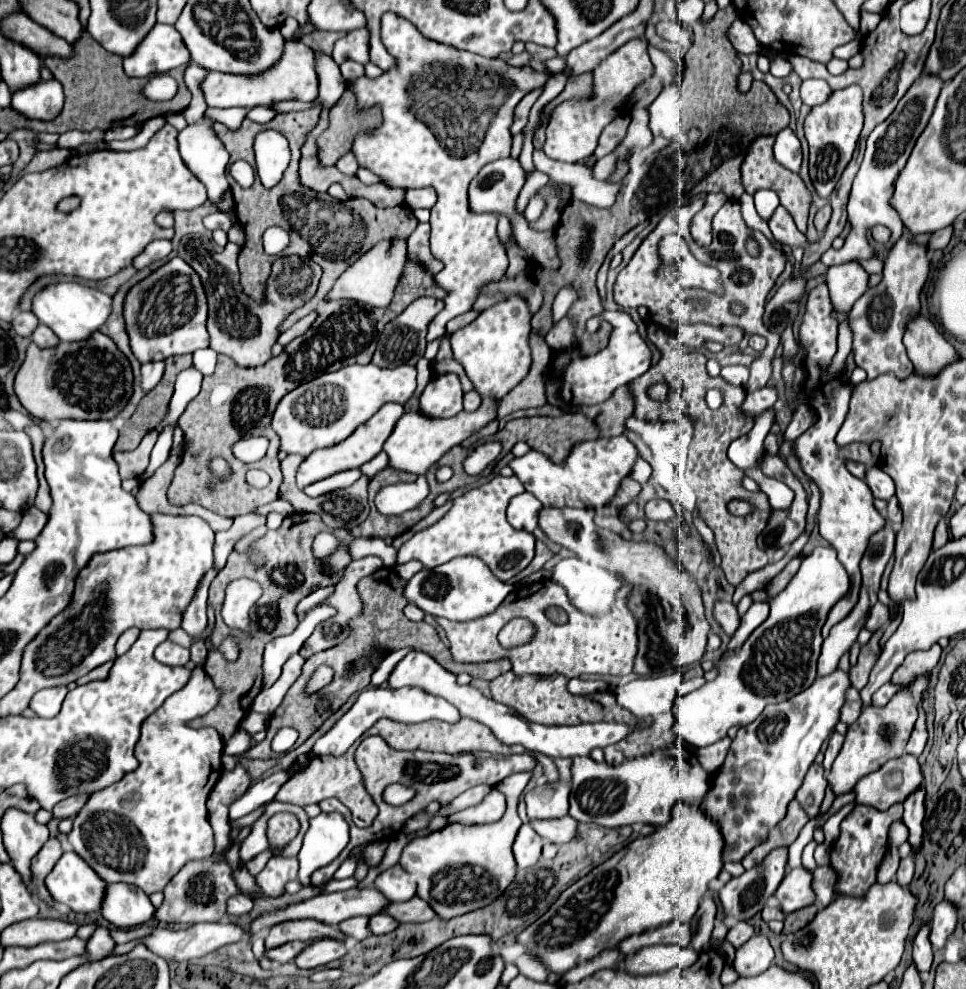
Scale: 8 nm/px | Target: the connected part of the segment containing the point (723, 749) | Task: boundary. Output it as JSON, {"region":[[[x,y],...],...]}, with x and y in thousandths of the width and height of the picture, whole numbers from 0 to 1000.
{"region":[[[748,745],[744,751],[738,751],[738,753],[732,753],[728,757],[722,757],[722,767],[728,776],[732,776],[732,780],[740,782],[751,765],[753,765],[753,759],[755,759],[755,753],[757,753],[757,747],[755,745]]]}

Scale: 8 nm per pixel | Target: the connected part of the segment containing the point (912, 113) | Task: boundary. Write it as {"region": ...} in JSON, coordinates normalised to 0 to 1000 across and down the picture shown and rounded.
{"region":[[[953,76],[939,92],[939,96],[931,102],[929,110],[924,112],[922,118],[918,118],[912,126],[908,126],[902,137],[898,139],[898,151],[895,151],[895,161],[891,165],[891,171],[883,183],[883,191],[881,191],[881,199],[879,199],[879,223],[883,228],[883,234],[879,236],[879,240],[875,242],[875,248],[869,254],[854,254],[850,258],[850,266],[860,270],[860,268],[871,268],[883,262],[900,262],[904,260],[904,252],[898,246],[898,236],[902,234],[904,228],[916,228],[918,232],[922,232],[922,246],[929,244],[929,240],[933,240],[935,228],[933,221],[929,217],[929,213],[922,209],[920,201],[927,193],[927,183],[929,177],[933,175],[933,171],[937,169],[943,151],[949,143],[949,139],[955,134],[955,130],[962,124],[962,118],[966,114],[966,108],[970,104],[972,92],[976,88],[976,80],[972,80],[970,76]]]}

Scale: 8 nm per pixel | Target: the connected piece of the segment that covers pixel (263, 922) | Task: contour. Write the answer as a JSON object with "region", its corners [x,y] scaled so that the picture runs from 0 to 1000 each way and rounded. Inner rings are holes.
{"region":[[[378,897],[378,899],[359,899],[359,901],[351,901],[351,903],[332,903],[332,905],[326,905],[314,913],[307,913],[307,915],[299,915],[295,919],[285,919],[281,923],[274,923],[270,925],[268,929],[262,931],[260,935],[260,945],[266,945],[270,939],[274,937],[281,937],[281,935],[287,935],[287,933],[293,933],[293,931],[303,931],[303,929],[326,929],[326,931],[332,931],[332,933],[341,933],[341,935],[349,935],[361,927],[370,927],[370,925],[390,925],[396,921],[396,917],[403,917],[405,911],[396,909],[396,905],[392,905],[392,901],[388,901],[386,897]]]}

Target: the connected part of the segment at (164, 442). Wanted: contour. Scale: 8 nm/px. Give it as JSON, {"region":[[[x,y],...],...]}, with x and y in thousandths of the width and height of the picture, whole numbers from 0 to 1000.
{"region":[[[173,432],[173,434],[165,440],[165,444],[163,444],[163,448],[160,448],[160,452],[158,452],[158,458],[156,458],[156,468],[154,468],[154,472],[150,474],[150,478],[142,484],[144,488],[150,486],[150,484],[154,484],[154,482],[173,466],[175,456],[177,456],[177,450],[179,450],[179,432]]]}

